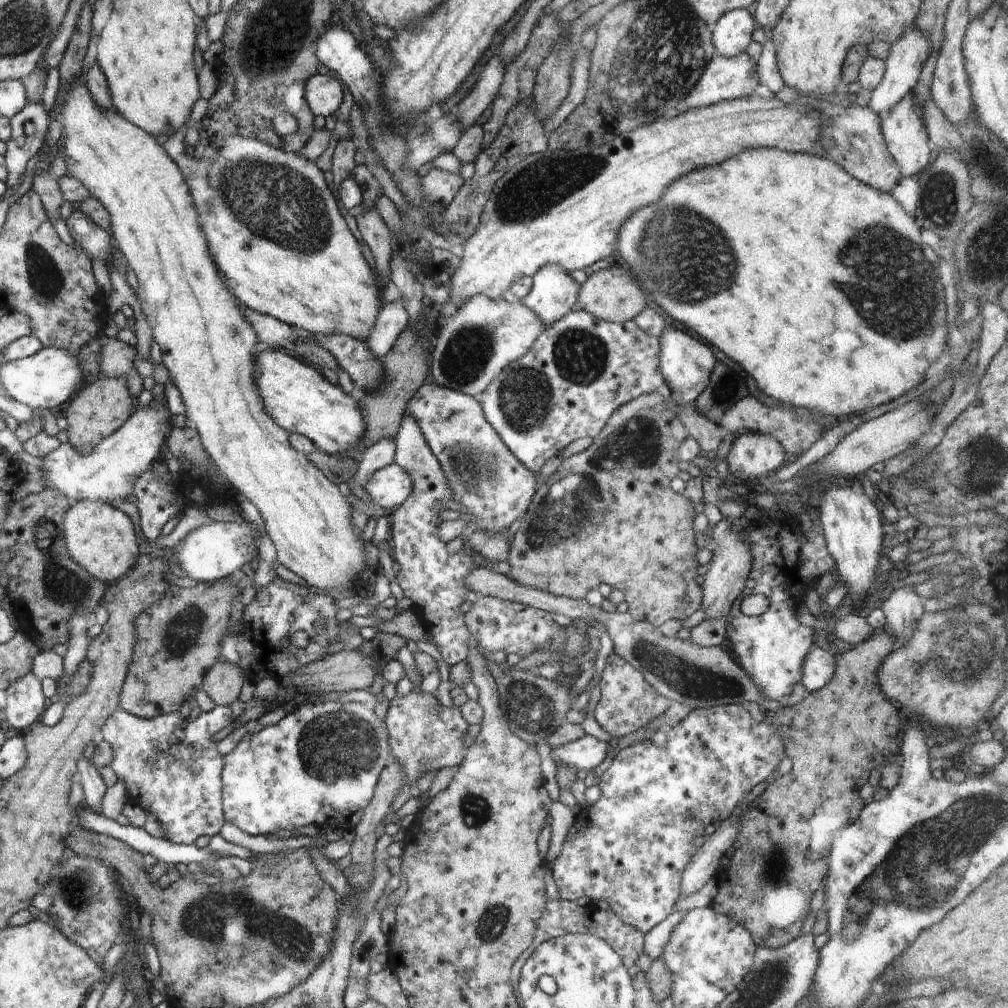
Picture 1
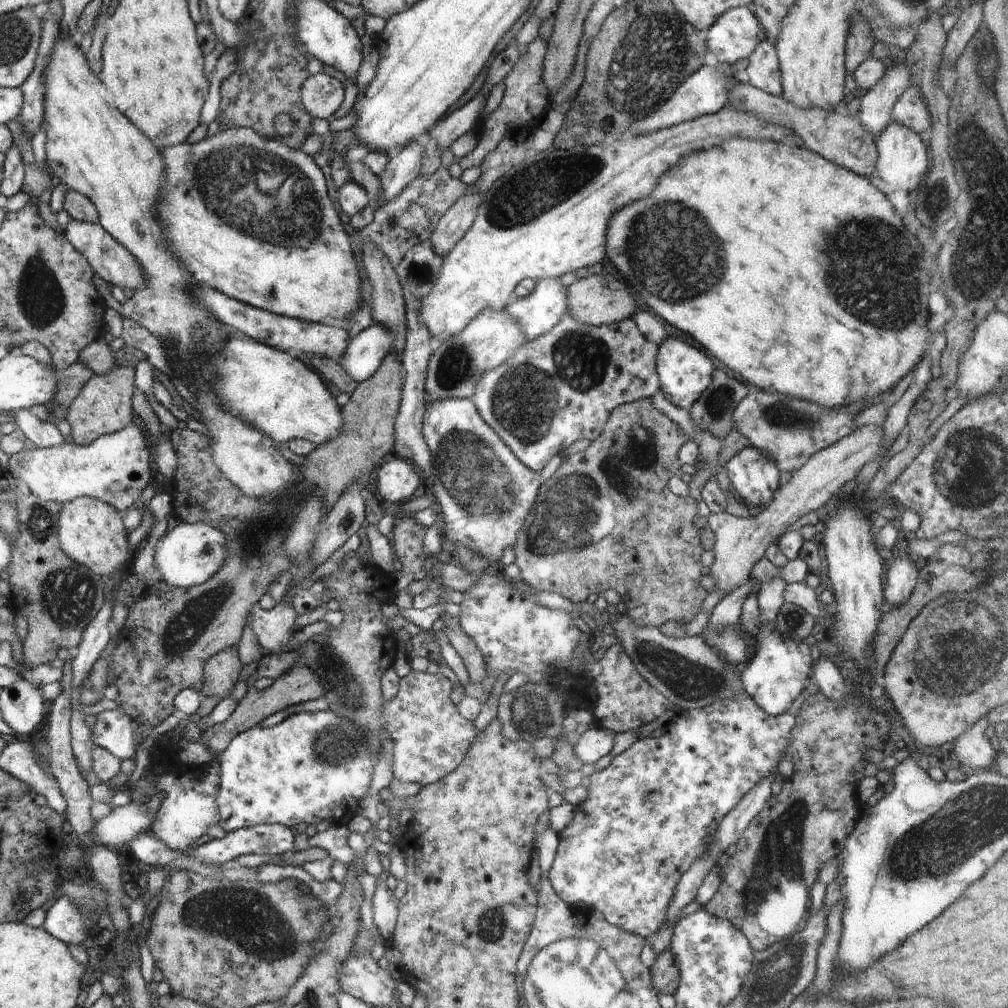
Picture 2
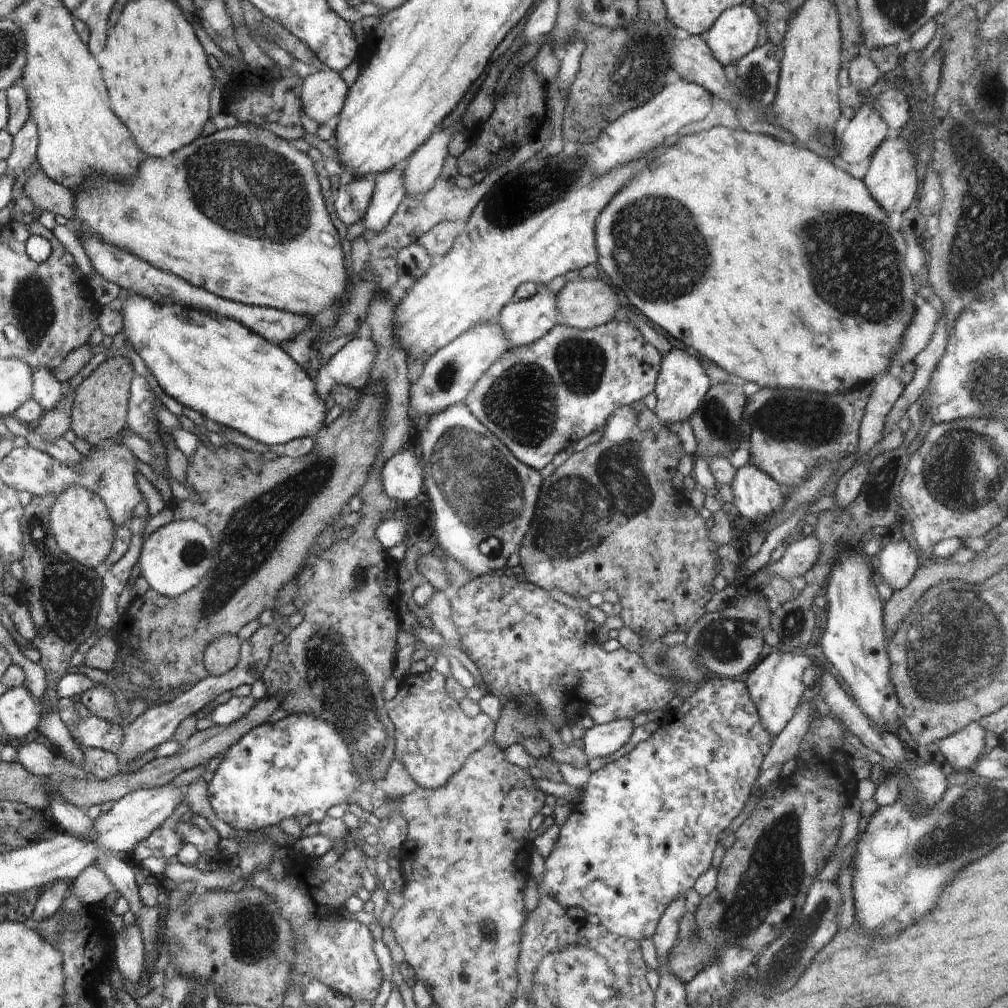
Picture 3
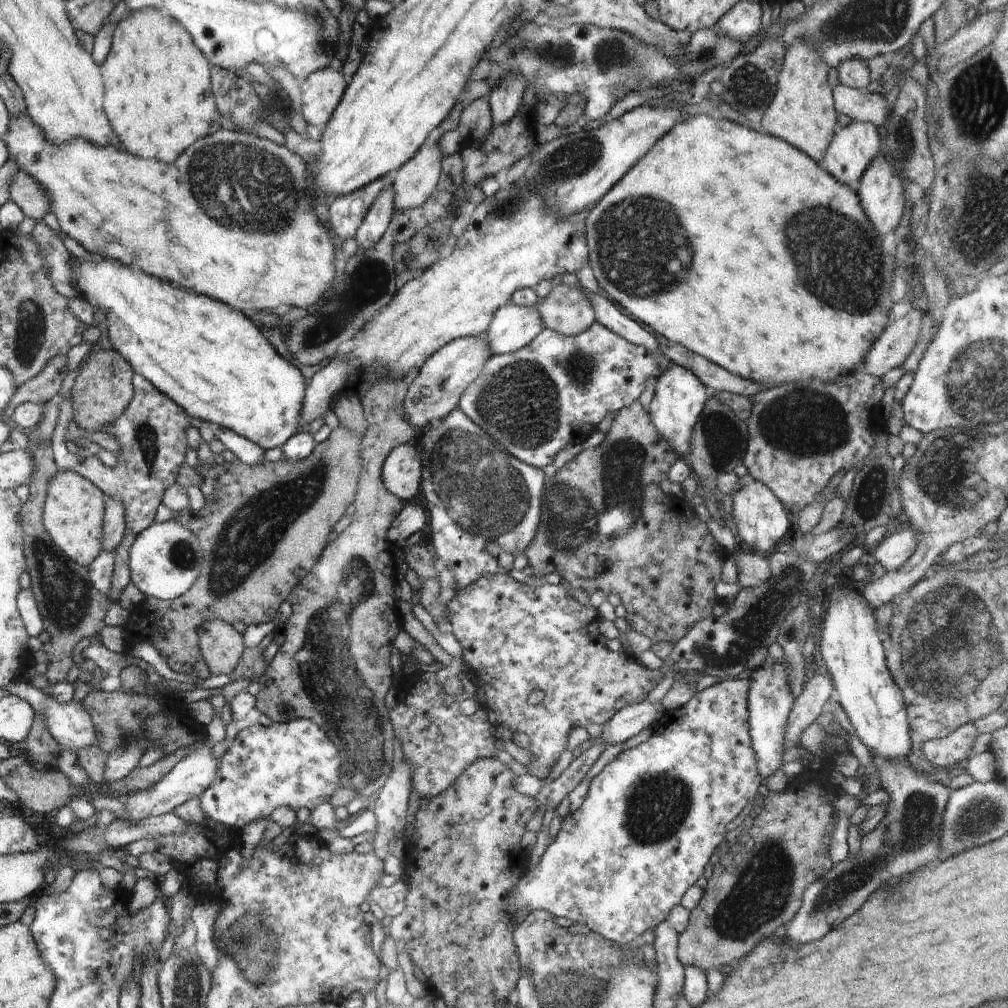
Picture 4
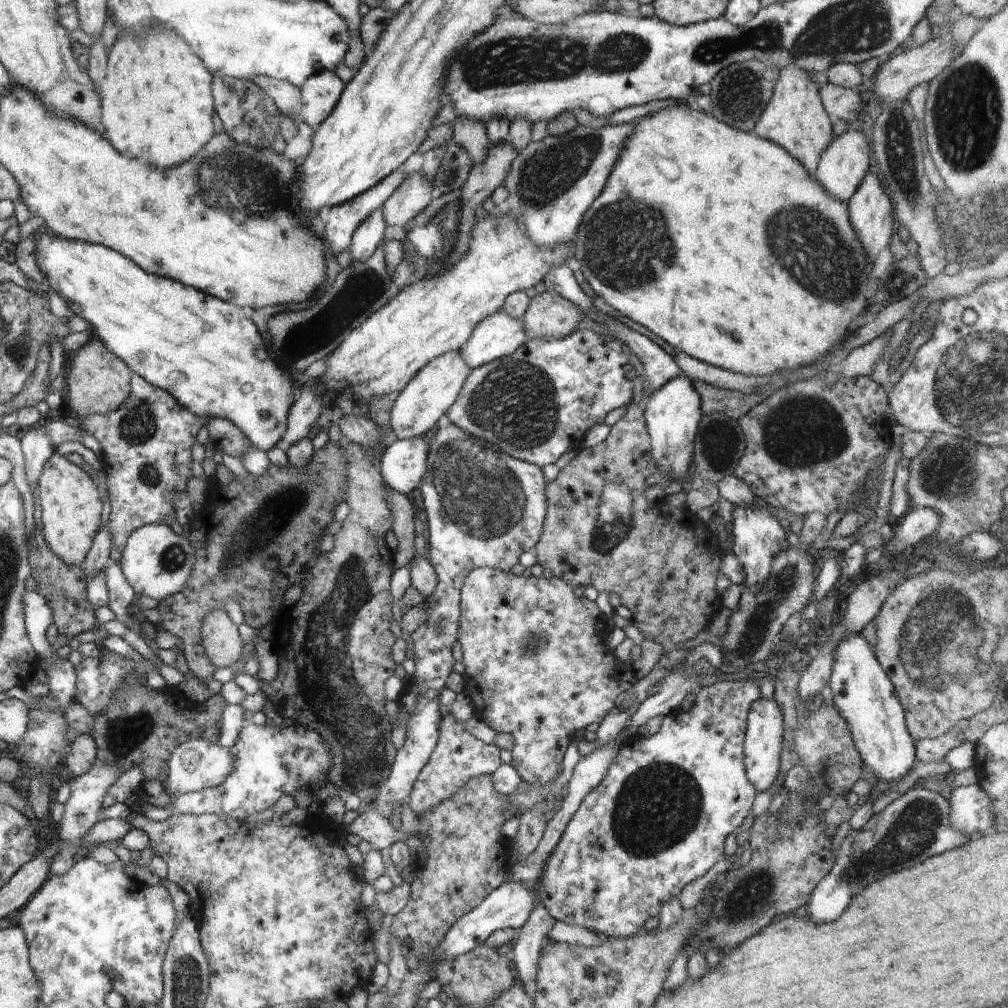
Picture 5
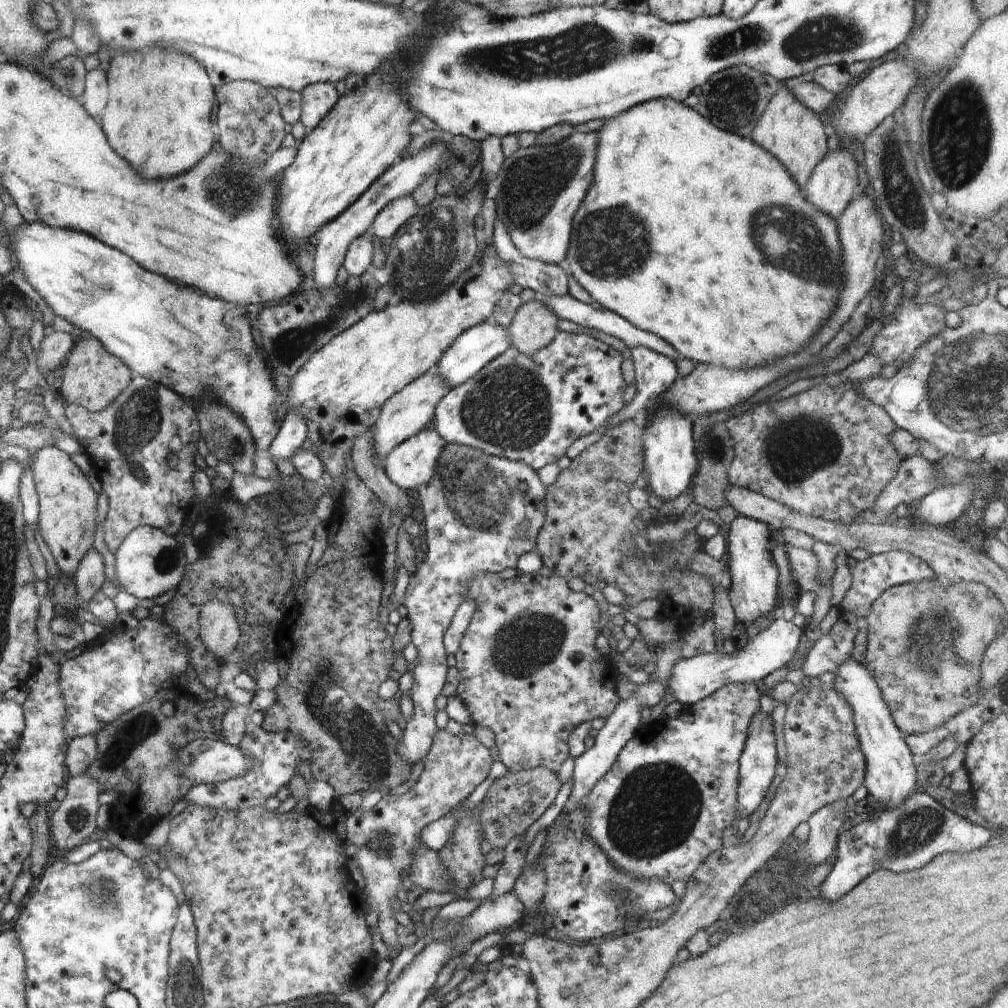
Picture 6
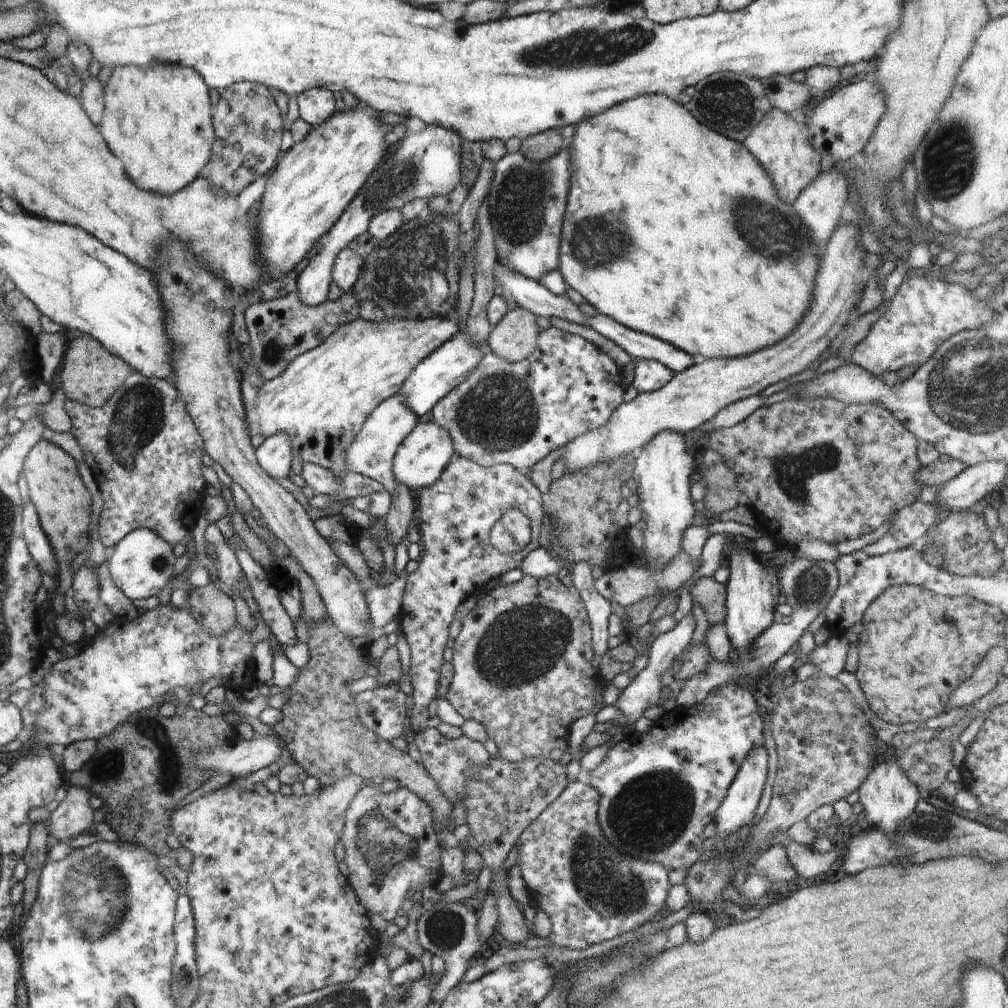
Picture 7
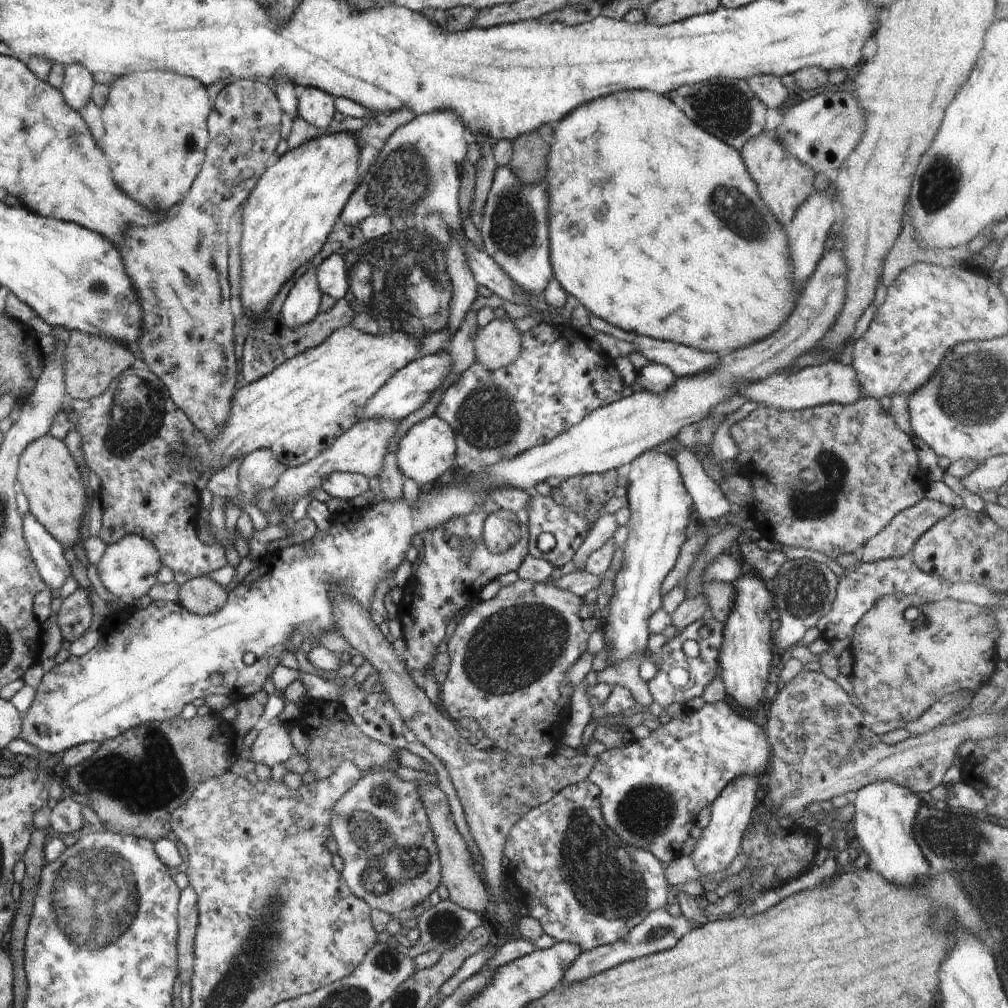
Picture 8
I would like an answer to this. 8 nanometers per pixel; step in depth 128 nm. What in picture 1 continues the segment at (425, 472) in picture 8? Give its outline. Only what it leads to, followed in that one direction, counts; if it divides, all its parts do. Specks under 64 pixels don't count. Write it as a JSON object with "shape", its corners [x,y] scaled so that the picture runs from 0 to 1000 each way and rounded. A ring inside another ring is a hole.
{"shape":[[[389,458],[373,467],[360,482],[367,496],[381,506],[397,503],[409,489],[409,474],[401,464]]]}

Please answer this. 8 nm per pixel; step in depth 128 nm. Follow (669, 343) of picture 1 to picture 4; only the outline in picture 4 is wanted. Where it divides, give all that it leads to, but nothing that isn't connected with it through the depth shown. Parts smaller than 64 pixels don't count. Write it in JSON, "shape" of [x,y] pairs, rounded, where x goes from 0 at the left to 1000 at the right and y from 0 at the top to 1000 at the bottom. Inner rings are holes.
{"shape":[[[665,360],[651,375],[650,390],[643,408],[647,421],[668,447],[681,453],[684,437],[701,398],[701,387],[696,378],[679,362]]]}

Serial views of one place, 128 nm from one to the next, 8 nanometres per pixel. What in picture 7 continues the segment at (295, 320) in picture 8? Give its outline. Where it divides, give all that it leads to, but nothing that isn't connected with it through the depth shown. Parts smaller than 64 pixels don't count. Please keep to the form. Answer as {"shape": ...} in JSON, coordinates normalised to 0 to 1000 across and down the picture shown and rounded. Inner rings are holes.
{"shape":[[[425,124],[424,127],[417,132],[404,133],[399,138],[395,149],[393,149],[387,157],[381,157],[380,162],[373,164],[373,167],[365,176],[365,179],[361,181],[359,187],[357,187],[355,192],[353,192],[349,198],[349,201],[345,202],[345,205],[341,208],[337,217],[320,236],[319,248],[307,259],[302,269],[298,270],[294,278],[294,294],[298,296],[300,302],[304,302],[304,304],[317,304],[317,302],[320,302],[324,298],[327,282],[329,282],[329,264],[331,264],[333,252],[335,252],[337,248],[344,247],[345,242],[348,242],[349,238],[366,228],[366,220],[371,213],[374,213],[376,210],[381,210],[382,208],[384,209],[385,207],[397,207],[402,202],[405,202],[405,199],[411,197],[425,198],[428,194],[443,193],[445,190],[448,190],[448,188],[457,181],[457,141],[458,137],[454,132],[440,126]]]}

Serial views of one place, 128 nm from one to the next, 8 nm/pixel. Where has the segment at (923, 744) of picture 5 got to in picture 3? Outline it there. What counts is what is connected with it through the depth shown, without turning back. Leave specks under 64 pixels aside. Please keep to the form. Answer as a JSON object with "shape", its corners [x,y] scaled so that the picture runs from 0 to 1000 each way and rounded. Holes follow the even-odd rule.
{"shape":[[[964,714],[958,722],[936,732],[925,742],[933,744],[948,765],[962,765],[979,744],[976,732],[976,722],[972,720],[971,715]]]}

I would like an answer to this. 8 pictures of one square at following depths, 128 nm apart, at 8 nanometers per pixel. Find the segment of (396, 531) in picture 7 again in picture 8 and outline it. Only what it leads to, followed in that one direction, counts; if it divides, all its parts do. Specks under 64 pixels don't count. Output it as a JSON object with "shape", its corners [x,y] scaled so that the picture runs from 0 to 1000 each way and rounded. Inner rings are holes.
{"shape":[[[464,310],[462,312],[462,315],[460,315],[460,319],[456,321],[456,325],[452,327],[452,329],[447,334],[447,340],[443,345],[444,351],[446,351],[446,355],[448,355],[448,369],[446,369],[446,373],[440,377],[440,381],[435,385],[434,389],[431,389],[429,393],[427,393],[427,397],[417,405],[417,407],[413,407],[413,409],[409,409],[406,413],[403,413],[400,417],[395,418],[395,425],[393,425],[393,433],[389,435],[389,438],[387,438],[387,442],[385,442],[385,446],[383,446],[383,452],[381,452],[381,460],[379,460],[379,466],[377,466],[377,470],[375,470],[375,476],[377,480],[377,484],[381,490],[382,496],[399,496],[399,482],[401,478],[401,473],[397,469],[395,465],[395,460],[393,460],[393,448],[396,445],[397,437],[399,437],[401,431],[405,429],[405,427],[413,422],[417,417],[421,417],[421,415],[426,415],[431,411],[432,405],[437,401],[437,397],[438,397],[438,391],[445,384],[445,382],[450,381],[452,379],[454,373],[460,369],[460,367],[467,364],[470,360],[472,360],[472,353],[470,353],[470,333],[472,333],[472,329],[475,327],[474,319],[472,318],[473,310]]]}

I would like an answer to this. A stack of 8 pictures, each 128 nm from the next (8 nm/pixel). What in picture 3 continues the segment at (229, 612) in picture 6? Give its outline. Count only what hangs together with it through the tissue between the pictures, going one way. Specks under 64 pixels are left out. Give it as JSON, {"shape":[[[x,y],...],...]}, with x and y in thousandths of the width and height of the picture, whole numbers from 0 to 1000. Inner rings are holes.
{"shape":[[[235,630],[214,632],[201,649],[201,658],[208,671],[218,671],[230,665],[237,656],[239,642]]]}

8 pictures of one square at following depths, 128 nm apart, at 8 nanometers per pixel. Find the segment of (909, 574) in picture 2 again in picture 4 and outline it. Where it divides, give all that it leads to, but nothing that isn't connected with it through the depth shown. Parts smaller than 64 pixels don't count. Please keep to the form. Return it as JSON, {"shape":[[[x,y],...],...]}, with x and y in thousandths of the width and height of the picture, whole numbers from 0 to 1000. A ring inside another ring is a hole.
{"shape":[[[904,522],[901,526],[877,532],[869,543],[869,556],[879,566],[893,565],[909,546],[910,528]]]}

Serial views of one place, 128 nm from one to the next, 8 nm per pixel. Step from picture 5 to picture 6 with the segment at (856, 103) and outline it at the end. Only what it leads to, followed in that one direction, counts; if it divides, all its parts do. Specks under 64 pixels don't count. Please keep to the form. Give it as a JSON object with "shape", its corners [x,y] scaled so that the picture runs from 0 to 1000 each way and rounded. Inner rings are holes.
{"shape":[[[794,77],[778,79],[774,82],[775,85],[780,85],[788,93],[788,99],[796,101],[804,111],[812,114],[819,111],[825,105],[827,97],[829,97],[829,94],[821,93],[812,83],[795,80]]]}

